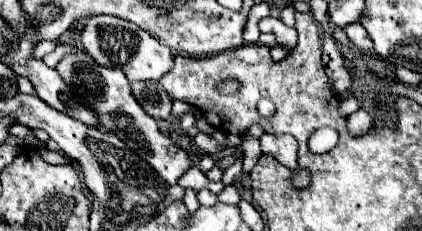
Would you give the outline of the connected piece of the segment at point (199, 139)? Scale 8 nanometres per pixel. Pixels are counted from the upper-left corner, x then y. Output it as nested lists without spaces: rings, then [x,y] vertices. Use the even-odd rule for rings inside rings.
[[[198,134],[198,136],[194,138],[194,142],[196,142],[196,146],[198,146],[200,150],[204,150],[206,154],[214,154],[216,150],[220,150],[220,144],[218,144],[212,136],[208,136],[208,134]]]

